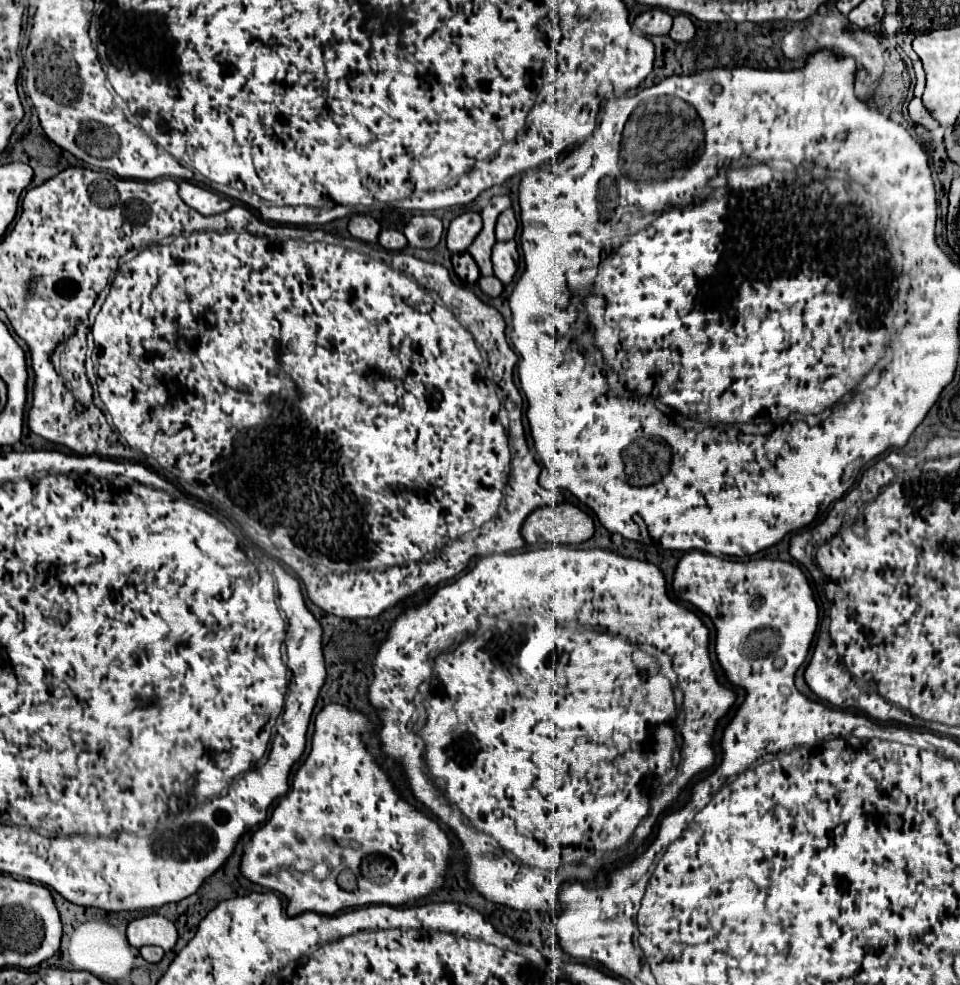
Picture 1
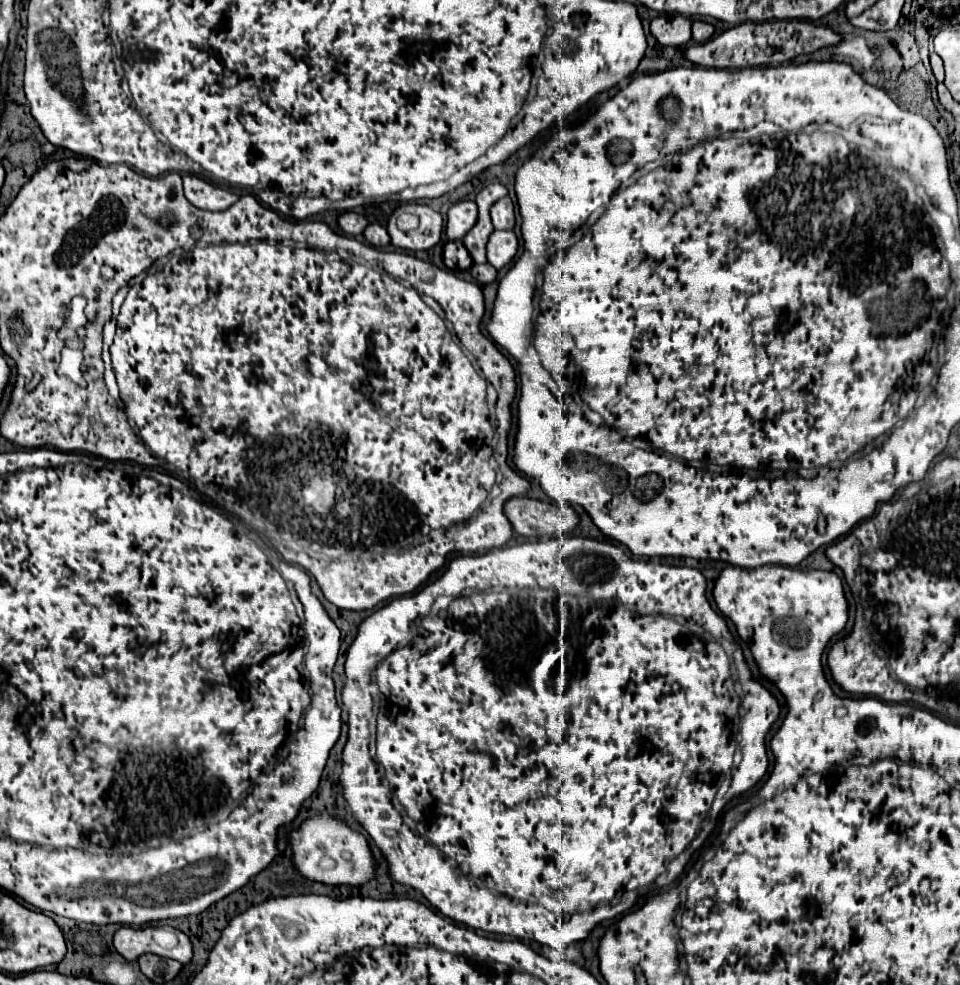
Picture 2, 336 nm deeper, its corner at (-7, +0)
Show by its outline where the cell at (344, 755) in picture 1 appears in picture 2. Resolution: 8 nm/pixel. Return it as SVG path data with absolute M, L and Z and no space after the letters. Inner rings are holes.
M315 815L305 821L291 833L291 849L297 871L311 881L321 881L327 885L363 885L375 873L375 861L367 839L333 817Z

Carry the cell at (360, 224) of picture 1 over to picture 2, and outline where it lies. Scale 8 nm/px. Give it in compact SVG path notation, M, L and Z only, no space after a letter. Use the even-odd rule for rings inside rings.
M345 211L339 215L339 227L347 233L347 235L361 235L363 229L367 227L367 219L359 213L353 211Z

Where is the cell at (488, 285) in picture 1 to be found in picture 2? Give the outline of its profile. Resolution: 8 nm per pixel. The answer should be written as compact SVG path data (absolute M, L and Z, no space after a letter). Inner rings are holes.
M483 263L483 265L471 265L471 275L473 275L473 279L475 281L479 281L481 285L485 285L485 283L491 283L491 281L495 281L495 277L497 277L497 271L489 265L489 263Z

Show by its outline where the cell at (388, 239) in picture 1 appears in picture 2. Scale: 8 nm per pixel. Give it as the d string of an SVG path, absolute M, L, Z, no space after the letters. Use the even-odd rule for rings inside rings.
M377 223L367 225L365 231L363 231L363 237L365 237L365 241L367 241L369 245L375 245L375 247L385 247L385 245L389 245L389 235L387 235L385 227L381 227L381 225L377 225Z

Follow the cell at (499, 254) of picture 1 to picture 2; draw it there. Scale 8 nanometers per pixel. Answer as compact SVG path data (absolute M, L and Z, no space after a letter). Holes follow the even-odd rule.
M493 231L487 243L487 261L495 269L503 269L517 253L517 237L513 231Z

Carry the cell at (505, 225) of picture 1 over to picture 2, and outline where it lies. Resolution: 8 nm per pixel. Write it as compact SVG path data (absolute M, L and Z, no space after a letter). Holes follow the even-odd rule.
M509 195L501 197L499 201L491 205L491 219L493 219L495 229L513 229L515 209L513 209L513 201Z

